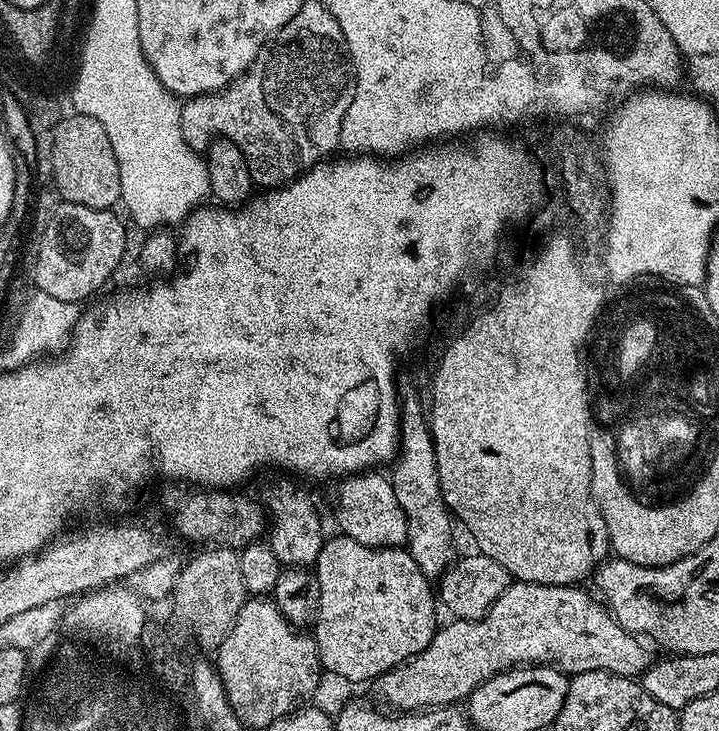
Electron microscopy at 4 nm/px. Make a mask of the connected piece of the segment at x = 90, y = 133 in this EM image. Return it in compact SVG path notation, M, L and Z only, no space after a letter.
M87 114L61 115L53 129L53 180L60 191L61 201L112 210L121 203L122 178L118 158L114 158L114 146L98 122Z

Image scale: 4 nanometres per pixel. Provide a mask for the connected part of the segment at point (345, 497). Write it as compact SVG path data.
M365 470L359 474L345 476L336 488L336 524L343 535L354 538L354 542L362 542L362 546L371 548L404 548L408 542L406 516L402 514L402 506L398 506L398 498L394 494L394 486L387 475L379 476L379 471Z

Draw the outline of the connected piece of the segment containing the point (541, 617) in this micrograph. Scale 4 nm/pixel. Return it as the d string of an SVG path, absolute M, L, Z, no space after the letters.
M509 583L508 589L496 599L494 606L481 620L453 619L452 624L437 627L434 638L426 650L412 657L407 664L392 668L376 677L376 692L397 713L419 712L429 708L456 706L467 701L468 695L478 686L494 678L499 672L543 664L560 669L565 674L578 672L613 672L619 676L639 677L650 663L648 652L641 641L627 632L591 591L583 592L580 586L559 584Z

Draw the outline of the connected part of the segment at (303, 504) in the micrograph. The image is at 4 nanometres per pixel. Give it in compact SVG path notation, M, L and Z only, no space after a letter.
M277 475L277 480L272 480L264 488L263 507L270 517L270 543L274 550L274 558L285 568L312 568L315 565L318 554L322 550L326 539L326 533L320 529L320 516L316 513L316 504L312 501L312 496L295 479L287 475Z

